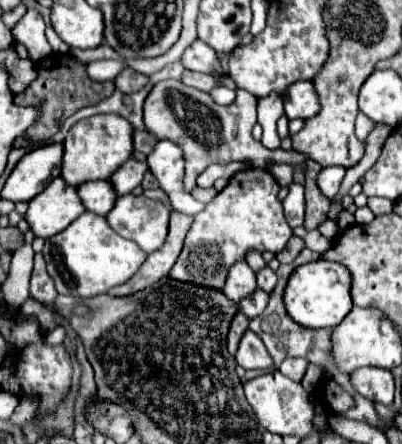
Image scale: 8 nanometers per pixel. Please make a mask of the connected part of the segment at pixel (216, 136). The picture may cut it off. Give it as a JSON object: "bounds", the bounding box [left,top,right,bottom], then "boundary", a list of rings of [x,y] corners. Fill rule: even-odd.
{"bounds":[145,79,308,191],"boundary":[[[167,79],[153,85],[145,99],[145,127],[157,139],[169,139],[177,143],[185,153],[185,191],[195,187],[197,175],[209,163],[229,163],[229,161],[251,161],[253,167],[265,169],[269,163],[301,165],[308,159],[299,151],[271,150],[251,137],[251,129],[257,121],[257,97],[245,89],[237,89],[237,99],[233,105],[223,107],[213,103],[205,91],[187,87],[181,81]]]}

